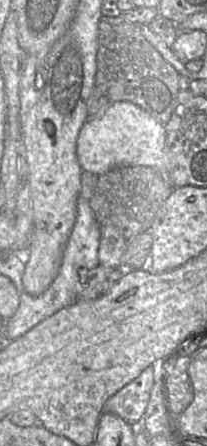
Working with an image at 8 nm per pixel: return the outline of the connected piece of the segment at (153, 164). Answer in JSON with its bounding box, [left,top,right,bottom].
[76,101,172,187]

